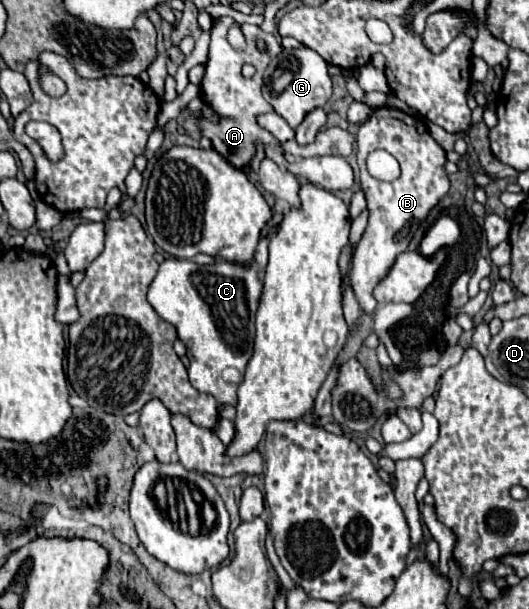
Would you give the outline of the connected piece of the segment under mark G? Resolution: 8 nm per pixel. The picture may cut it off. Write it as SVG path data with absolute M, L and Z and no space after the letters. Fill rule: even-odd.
M300 46L282 50L266 70L266 84L262 88L264 98L272 104L272 108L292 126L296 128L304 116L316 106L324 106L332 96L332 80L328 74L328 62L314 50Z

